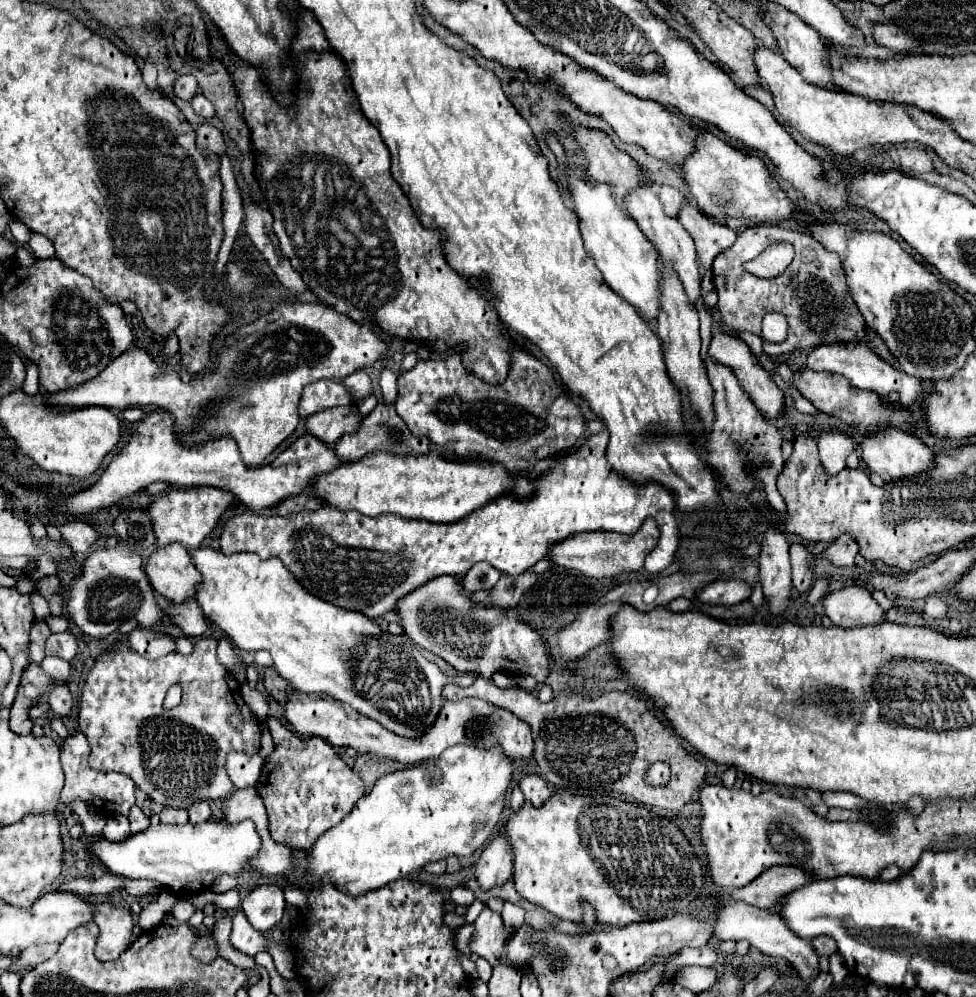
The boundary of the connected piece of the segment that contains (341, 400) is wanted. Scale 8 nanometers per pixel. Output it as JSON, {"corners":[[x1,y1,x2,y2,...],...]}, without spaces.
{"corners":[[322,379,308,387,304,387,304,393,300,397,298,413,300,417,308,417,312,413,324,411,328,407,352,407,354,397,348,393,342,381,336,379]]}

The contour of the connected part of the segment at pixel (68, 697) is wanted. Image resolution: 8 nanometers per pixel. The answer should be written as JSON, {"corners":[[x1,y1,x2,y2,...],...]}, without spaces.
{"corners":[[54,683,50,687,50,695,48,695,48,705,54,711,56,717,64,717,70,713,72,709,72,693,68,683]]}

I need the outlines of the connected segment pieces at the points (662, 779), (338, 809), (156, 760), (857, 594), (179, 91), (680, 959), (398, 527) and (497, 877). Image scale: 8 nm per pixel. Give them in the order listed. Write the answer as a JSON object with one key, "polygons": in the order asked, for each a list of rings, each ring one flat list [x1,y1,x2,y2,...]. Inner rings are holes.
{"polygons":[[[662,761,654,763,652,767,648,767,646,777,644,777,644,781,650,787,666,787,668,779,670,779,670,767,666,763,662,763]],[[268,717,266,725,272,731,276,749,264,763,256,789,268,811,270,835,276,843,288,845,294,851,308,851,324,831,332,829,352,811,364,795,364,783,322,739,298,739,276,717]],[[206,637,194,643,190,655,180,655,176,651,158,657,146,659,134,651,126,641,114,643,96,657,94,667,90,669,82,695,80,695,80,713,78,727,86,735,90,745,90,767,94,771,118,771,136,783,154,803,162,807,180,807,188,809,192,803,200,801,218,801,228,799,236,789,226,773,226,755,246,751,248,755,258,753,262,727,254,713,248,709,240,695,240,683,230,677,216,659,216,641],[172,683,182,683,182,703,174,709,164,707,166,691]],[[862,585,830,591,824,599,826,615,838,627,866,627,886,621,886,611]],[[182,75,176,83,174,83,174,93,176,97,184,99,184,101,192,101,192,97,198,93,198,83,196,79,192,79,192,75]],[[706,945,702,949,682,949,674,955,670,955,670,959,666,959,666,961,668,963,664,965,664,979,668,981,678,969,682,969,686,965,714,965,718,961,718,953,716,953,716,949]],[[606,431,590,435,580,449,566,453,546,473,536,477,532,495,518,497,512,491,502,493,496,499,488,501,484,507,472,511,470,515,454,523,412,523,412,519,392,519,392,515,384,515,384,519,368,519,358,511,342,513,328,511,328,507,302,511,286,517,236,515,224,525,224,531,220,535,220,549,224,553,252,551,260,557,278,557,308,593,342,609,364,613,370,619,378,619,384,613,392,611,396,607,396,601,404,599,408,593,420,589,432,579,438,579,442,575,462,577,470,571,472,565,480,561,486,561,498,571,516,577,528,571,540,559,548,557,550,549,568,537,590,531,613,531,631,535,640,529,647,518,658,523,660,538,656,548,646,557,644,568,650,573,664,571,672,561,678,537,672,495,668,495,664,487,632,487,628,479,616,475,616,471,612,471,604,457,606,445]],[[502,835,492,839,474,865,474,877,478,887,488,893,494,887,502,887,512,877,512,853]]]}

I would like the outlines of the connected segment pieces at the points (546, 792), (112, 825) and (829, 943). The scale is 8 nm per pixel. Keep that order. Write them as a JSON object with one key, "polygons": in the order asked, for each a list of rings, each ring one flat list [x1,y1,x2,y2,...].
{"polygons":[[[526,775,522,781,520,781,520,789,524,793,524,797,534,805,534,807,540,807,544,805,550,797,552,797,552,787,538,775]],[[122,815,108,817,106,829,104,829,104,839,108,839,108,841,126,841,128,835,130,835,128,817,122,817]],[[822,937,822,939,816,939,812,941,812,947,816,949,818,955,824,955,824,957,830,957,834,953,838,953,838,945,834,939,828,939,828,937]]]}

